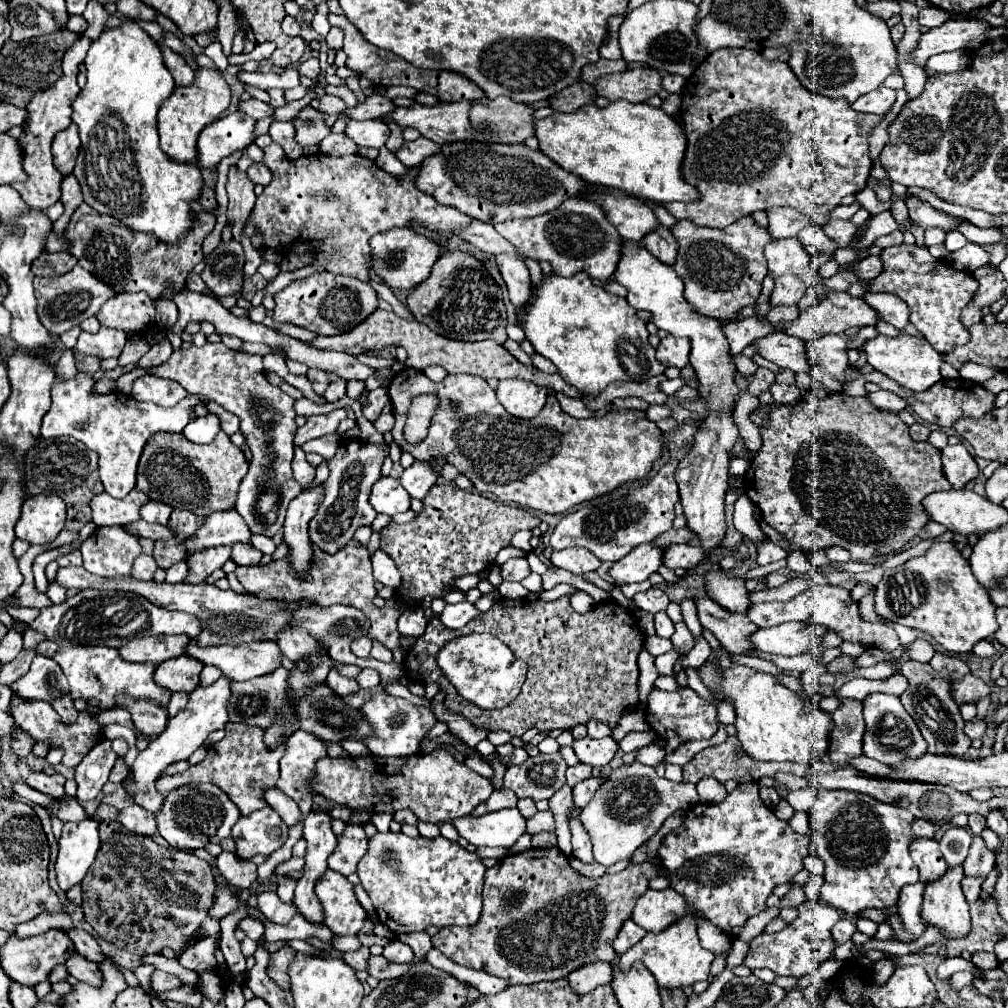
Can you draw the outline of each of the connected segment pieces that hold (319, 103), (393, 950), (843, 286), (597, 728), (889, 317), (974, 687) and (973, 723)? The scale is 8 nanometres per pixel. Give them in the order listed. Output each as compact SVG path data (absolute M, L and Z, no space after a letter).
M326 94L326 96L322 96L322 98L312 100L312 102L310 102L310 106L314 106L314 108L318 108L318 110L326 112L326 114L332 118L332 122L336 120L336 116L338 116L342 110L346 110L344 100L342 100L342 98L338 98L338 96L330 96L330 94Z
M390 940L384 948L384 956L390 960L390 962L398 962L398 964L404 964L404 962L412 962L414 960L414 952L408 944L400 942L400 940Z
M838 272L838 274L834 274L832 278L828 278L824 284L830 288L830 290L838 290L838 292L844 292L844 290L848 290L850 288L850 284L854 284L854 282L862 282L858 276L854 276L852 272Z
M590 720L590 722L586 724L586 728L588 728L588 736L590 736L590 738L604 738L604 736L610 734L610 728L608 728L606 724L598 722L598 720Z
M866 292L862 297L872 308L878 310L878 314L884 322L896 326L898 330L902 330L910 324L910 314L904 308L906 304L900 298L896 298L894 294Z
M966 674L964 678L950 684L950 694L958 704L978 704L982 698L990 696L990 686L976 674Z
M974 718L974 720L970 720L970 722L966 722L966 734L974 740L974 738L982 738L984 736L984 732L986 732L986 728L988 728L988 724L982 720L982 718Z

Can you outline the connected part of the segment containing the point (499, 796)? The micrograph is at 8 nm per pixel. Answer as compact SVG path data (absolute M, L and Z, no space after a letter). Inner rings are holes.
M500 788L500 790L494 790L492 796L482 802L478 808L474 808L472 816L482 816L482 814L488 814L488 812L496 812L496 810L504 810L504 808L514 808L518 804L518 796L508 790L508 788Z

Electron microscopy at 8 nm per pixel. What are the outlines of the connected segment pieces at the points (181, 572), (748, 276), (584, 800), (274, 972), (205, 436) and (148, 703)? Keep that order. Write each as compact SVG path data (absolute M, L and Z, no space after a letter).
M182 560L166 571L165 581L172 584L183 583L188 574L188 564L186 560Z
M744 216L726 228L704 228L690 220L678 220L672 228L678 242L678 258L674 270L684 282L684 298L702 316L710 318L734 318L744 306L756 304L762 282L768 274L764 246L774 238L768 228L754 222L752 216Z
M588 778L588 780L582 780L580 784L576 784L572 788L572 794L574 794L574 804L576 806L586 806L590 802L590 798L594 798L594 790L598 790L598 786L602 786L602 778Z
M282 946L278 952L274 952L270 956L270 964L268 964L268 976L284 990L290 990L290 976L288 976L288 968L290 962L294 962L296 958L296 950L290 946Z
M208 412L206 416L202 418L196 418L194 422L188 422L188 426L184 428L183 434L192 440L192 442L198 442L198 444L210 444L218 432L220 432L220 418L212 412Z
M120 696L120 698L116 698L116 706L126 708L132 714L134 726L142 734L158 736L168 724L168 712L166 712L166 708L158 706L158 702L152 702L152 700L136 700L134 702L128 696L126 698Z

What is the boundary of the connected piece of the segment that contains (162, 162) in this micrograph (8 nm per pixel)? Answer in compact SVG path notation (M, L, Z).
M122 18L122 24L118 28L104 30L100 38L90 44L84 62L88 70L88 82L72 104L72 122L78 126L82 138L74 176L82 186L84 202L98 214L114 216L136 232L154 234L164 244L178 246L180 238L194 228L196 212L192 208L192 202L200 200L204 178L198 166L178 164L170 160L158 146L156 114L176 88L172 74L162 62L158 42L144 28L140 28L138 22Z

